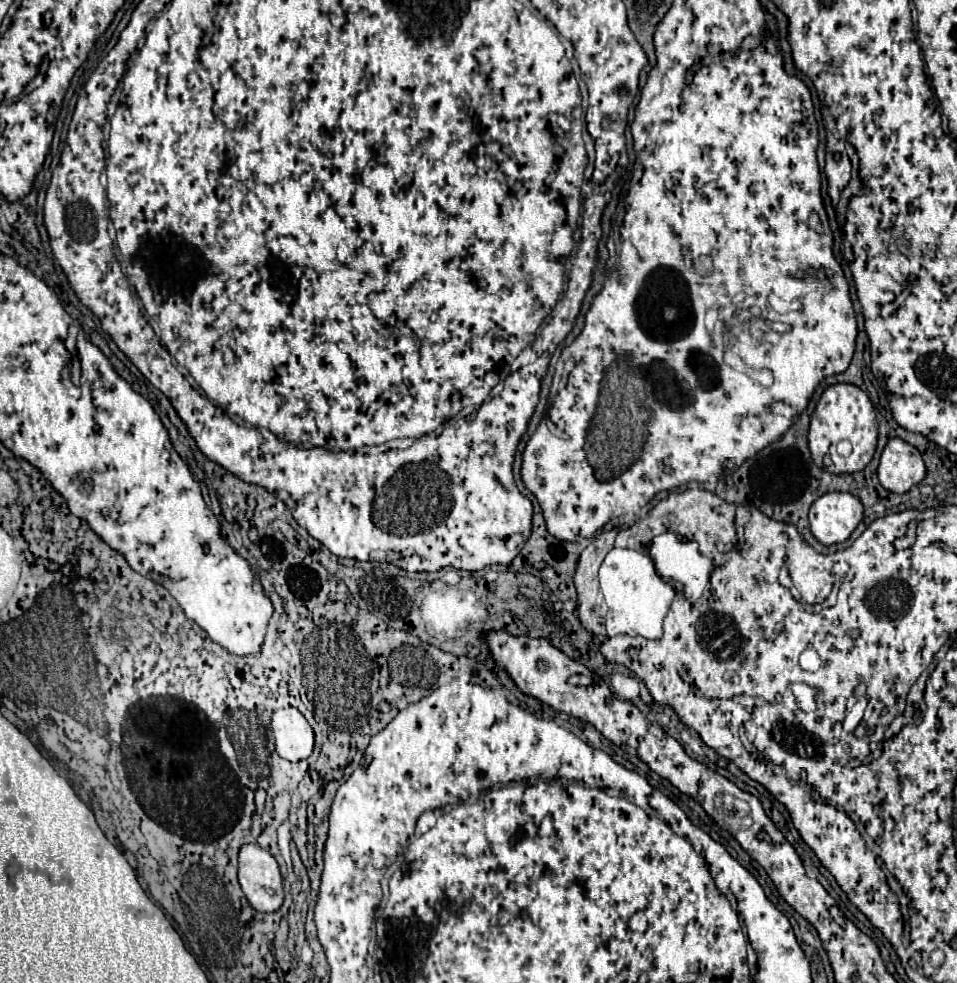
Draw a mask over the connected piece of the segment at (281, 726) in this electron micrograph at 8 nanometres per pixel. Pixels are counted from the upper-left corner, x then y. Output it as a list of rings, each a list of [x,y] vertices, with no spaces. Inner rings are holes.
[[[289,706],[273,712],[271,730],[275,738],[277,754],[289,762],[299,762],[311,756],[313,752],[313,728],[305,716]]]

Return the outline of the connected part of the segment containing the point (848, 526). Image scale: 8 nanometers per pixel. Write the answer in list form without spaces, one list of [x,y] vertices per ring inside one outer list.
[[[827,492],[809,510],[811,532],[825,546],[845,542],[861,520],[863,504],[849,492]]]

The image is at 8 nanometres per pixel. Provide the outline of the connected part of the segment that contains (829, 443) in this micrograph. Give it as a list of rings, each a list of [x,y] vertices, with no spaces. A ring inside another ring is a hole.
[[[831,384],[823,390],[815,412],[811,416],[809,424],[809,450],[817,466],[821,466],[821,460],[825,454],[831,454],[833,464],[831,472],[833,474],[851,474],[857,470],[863,470],[869,460],[873,458],[877,448],[877,420],[875,420],[875,410],[869,400],[869,396],[855,384]],[[841,440],[847,440],[851,444],[851,454],[841,456],[837,452],[837,444]]]

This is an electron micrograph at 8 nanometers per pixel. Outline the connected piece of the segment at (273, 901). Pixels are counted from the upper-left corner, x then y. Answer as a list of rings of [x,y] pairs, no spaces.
[[[245,844],[239,850],[239,884],[249,904],[259,912],[275,912],[283,904],[277,860],[257,844]]]

